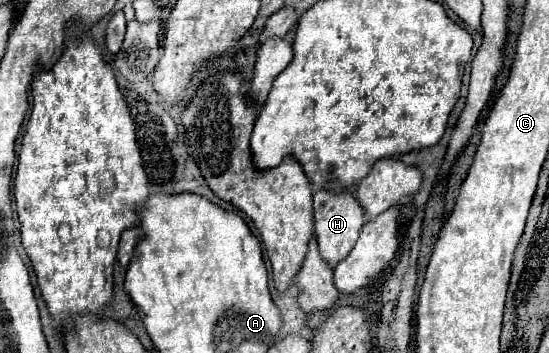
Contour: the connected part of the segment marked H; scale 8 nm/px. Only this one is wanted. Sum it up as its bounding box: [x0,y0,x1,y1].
[314,190,366,268]

